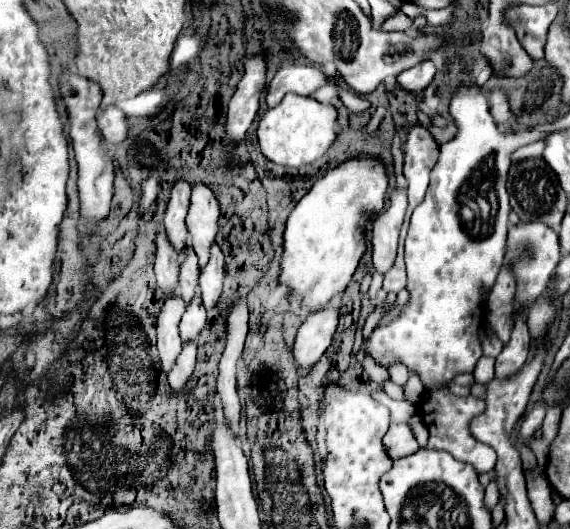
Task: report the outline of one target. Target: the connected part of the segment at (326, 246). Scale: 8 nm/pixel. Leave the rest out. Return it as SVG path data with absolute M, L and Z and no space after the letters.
M359 154L329 170L297 202L285 228L279 284L287 284L293 294L303 294L307 310L323 308L331 296L341 296L347 288L365 254L365 226L375 212L383 210L387 190L385 164L373 154Z

